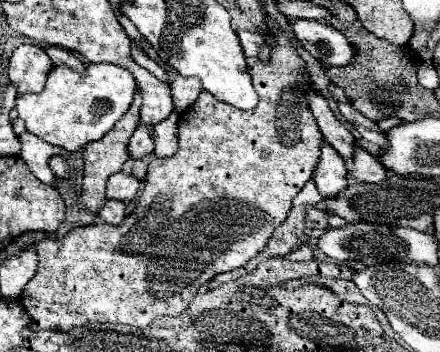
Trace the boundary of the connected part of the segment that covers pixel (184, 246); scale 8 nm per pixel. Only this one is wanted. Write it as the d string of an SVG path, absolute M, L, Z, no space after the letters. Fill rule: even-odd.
M272 28L272 40L276 42L276 46L272 48L270 62L256 60L250 64L252 82L254 82L254 88L256 88L258 98L260 98L258 106L254 110L240 110L236 106L230 106L230 104L216 100L212 94L202 90L198 100L180 114L180 120L178 120L178 152L170 158L150 162L142 196L138 198L138 204L134 206L132 214L128 214L122 224L112 226L106 222L96 222L96 224L88 224L88 226L78 226L78 228L72 228L64 238L58 238L58 240L44 238L42 242L32 246L38 254L38 270L36 270L36 276L26 284L24 298L20 294L20 302L26 308L26 312L30 314L30 328L32 330L64 330L66 332L66 330L72 330L74 326L82 326L84 322L120 322L120 324L144 328L158 316L182 314L186 310L186 306L190 304L190 298L196 296L200 284L208 282L216 274L230 272L230 270L244 266L250 258L254 258L258 252L264 250L270 234L274 232L274 228L278 228L284 222L288 210L292 208L292 198L312 178L312 172L314 172L316 162L320 158L320 144L322 144L322 134L318 130L314 116L308 112L308 104L304 98L304 86L310 84L304 60L298 56L298 52L290 46L290 40L278 28Z

